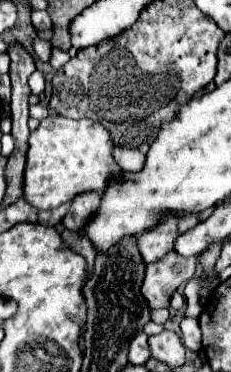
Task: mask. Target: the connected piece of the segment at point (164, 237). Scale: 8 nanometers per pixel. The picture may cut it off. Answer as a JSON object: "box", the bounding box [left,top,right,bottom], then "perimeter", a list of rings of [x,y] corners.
{"box":[138,214,198,265],"perimeter":[[[197,214],[167,215],[156,225],[156,229],[150,229],[148,233],[142,233],[138,237],[138,249],[140,249],[142,261],[146,265],[154,263],[154,261],[160,261],[164,255],[174,251],[176,237],[186,233],[188,229],[192,229],[198,223]]]}

